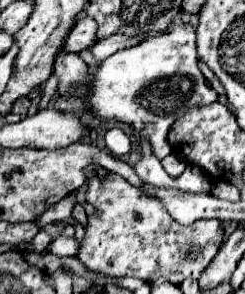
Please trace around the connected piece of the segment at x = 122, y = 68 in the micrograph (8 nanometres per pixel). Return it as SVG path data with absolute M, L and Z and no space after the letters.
M172 25L170 33L142 41L136 47L122 49L104 59L92 79L86 81L86 109L102 123L124 123L154 149L162 161L172 153L168 145L170 125L180 119L190 107L210 105L218 101L218 93L208 87L198 69L196 29L192 25Z

